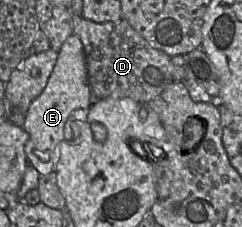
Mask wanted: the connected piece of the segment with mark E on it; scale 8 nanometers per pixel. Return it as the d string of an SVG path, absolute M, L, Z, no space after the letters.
M71 34L58 52L56 64L44 90L29 106L23 125L29 135L24 149L28 165L32 165L41 175L54 172L59 142L79 142L79 121L87 121L90 95L83 44L77 35Z

